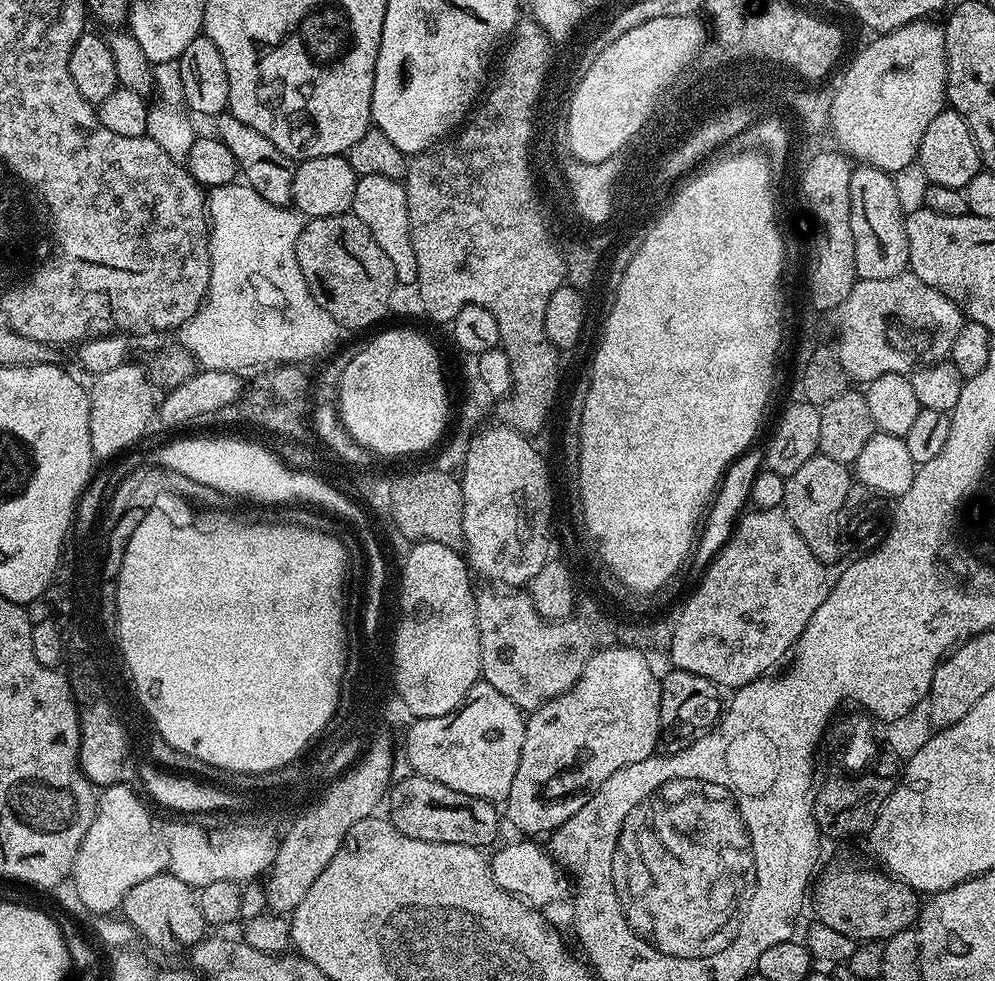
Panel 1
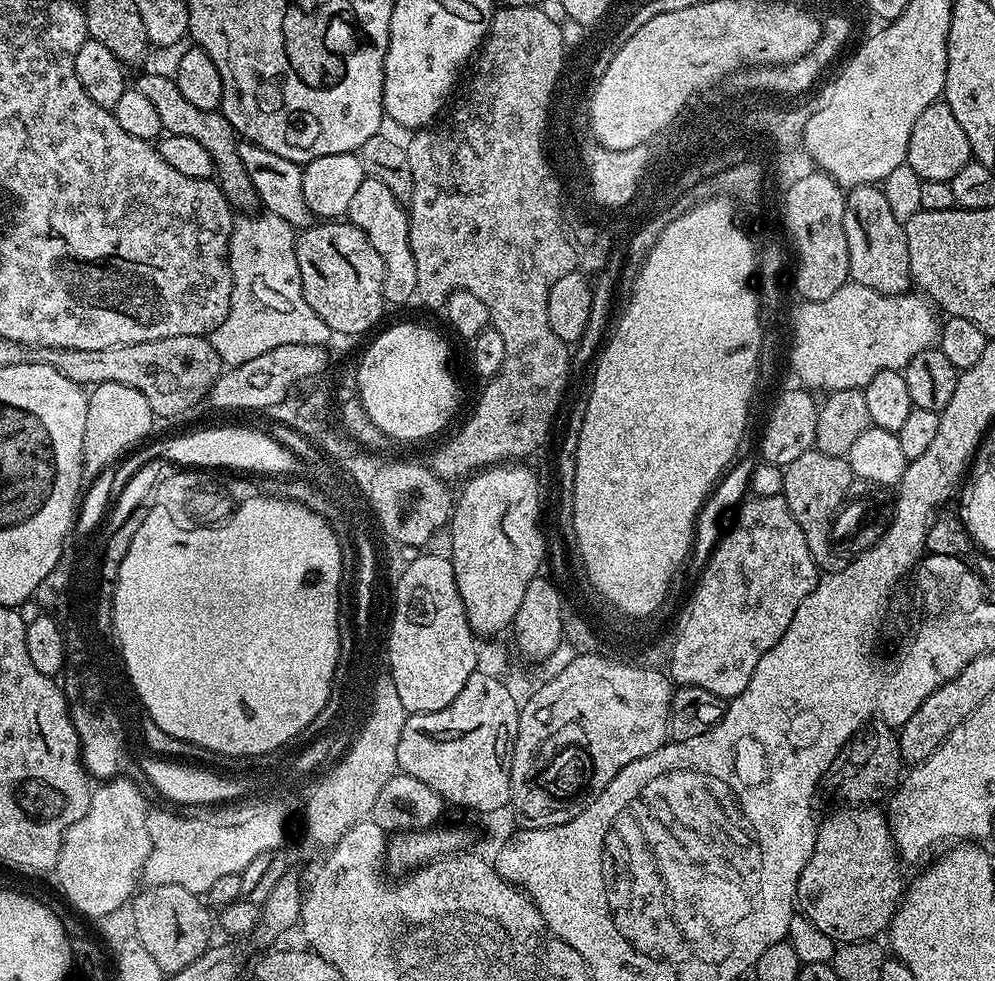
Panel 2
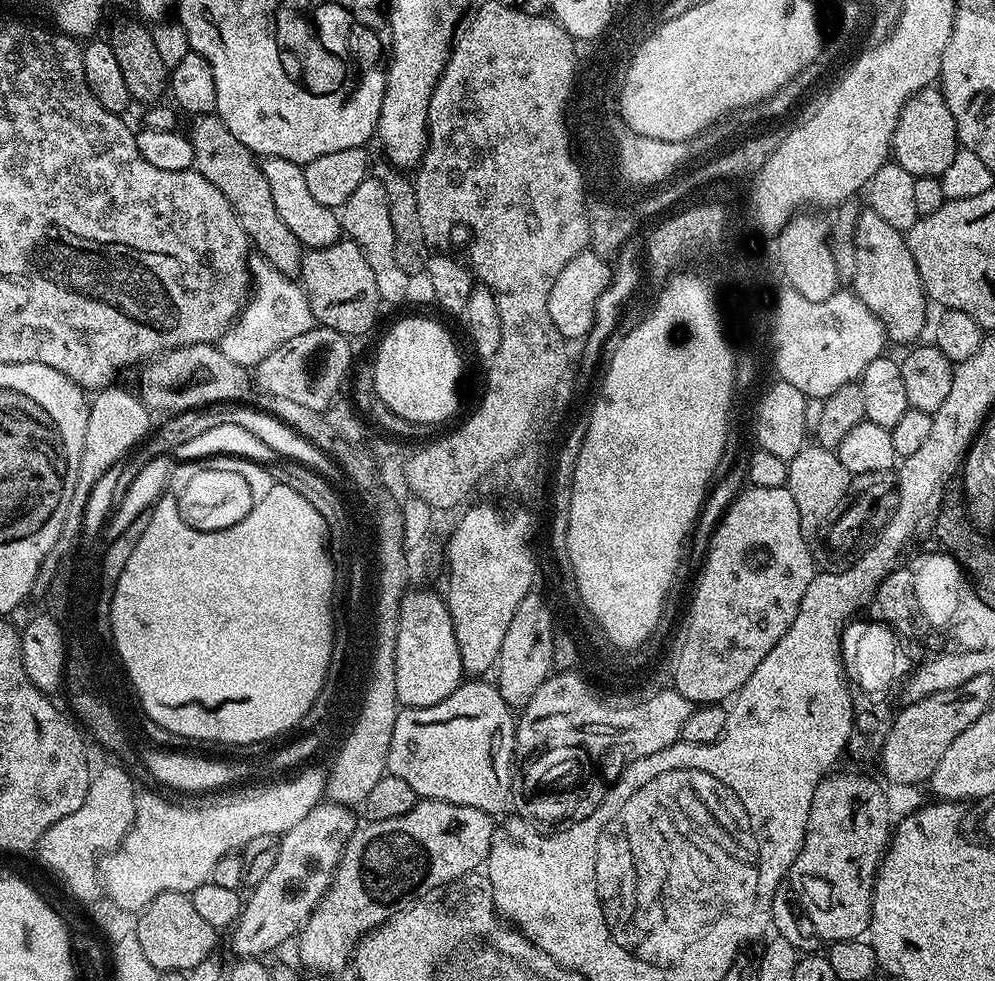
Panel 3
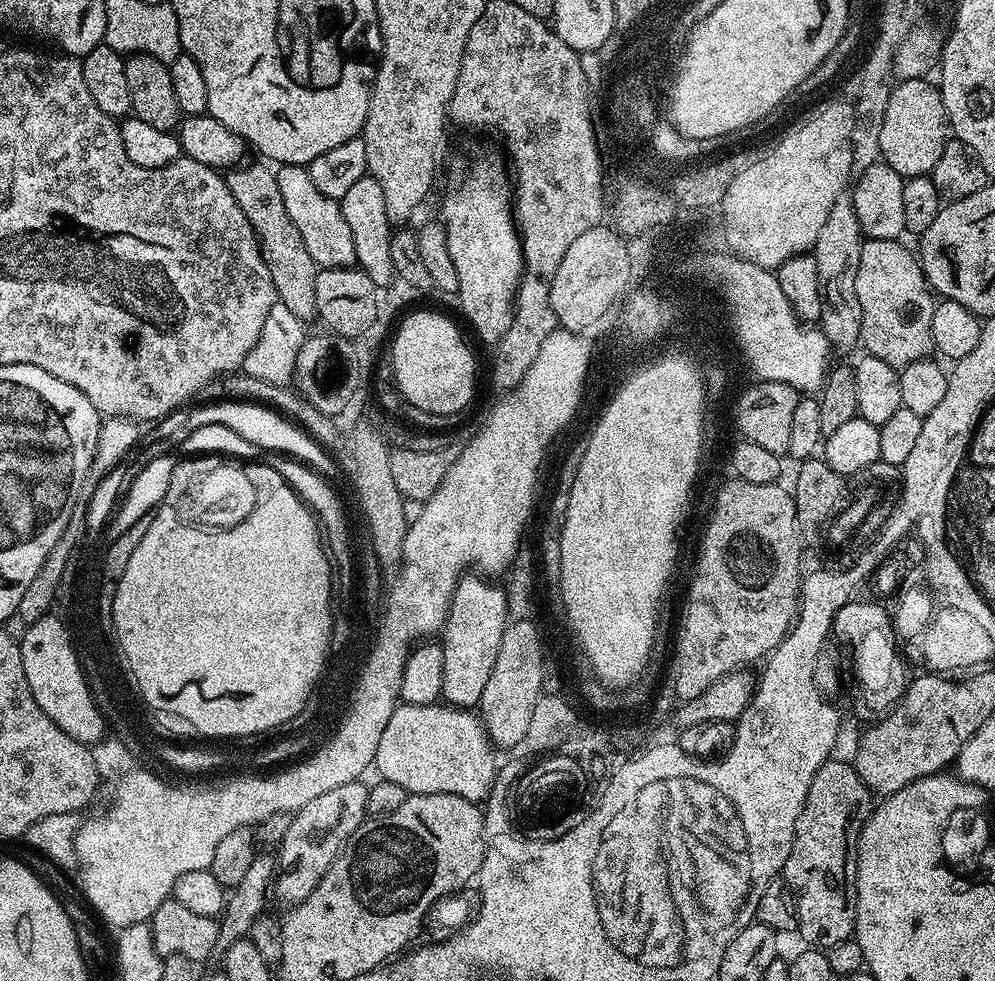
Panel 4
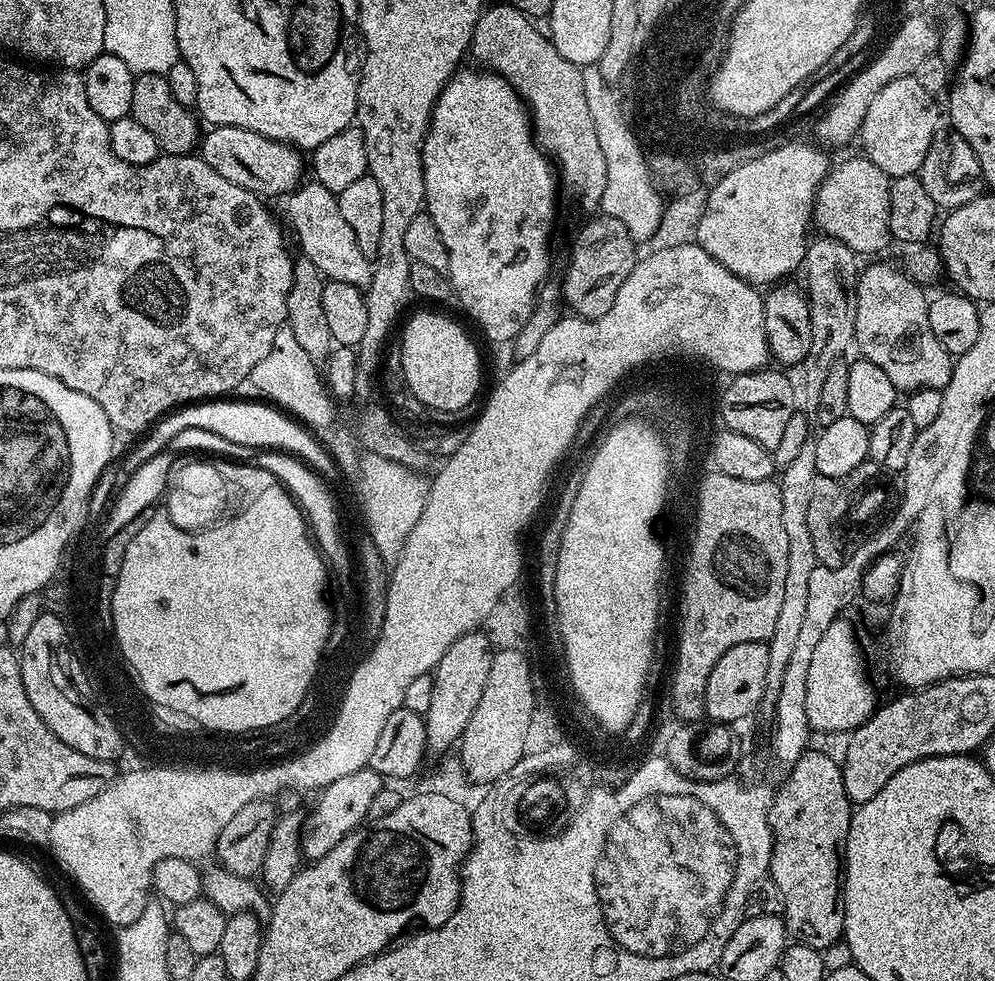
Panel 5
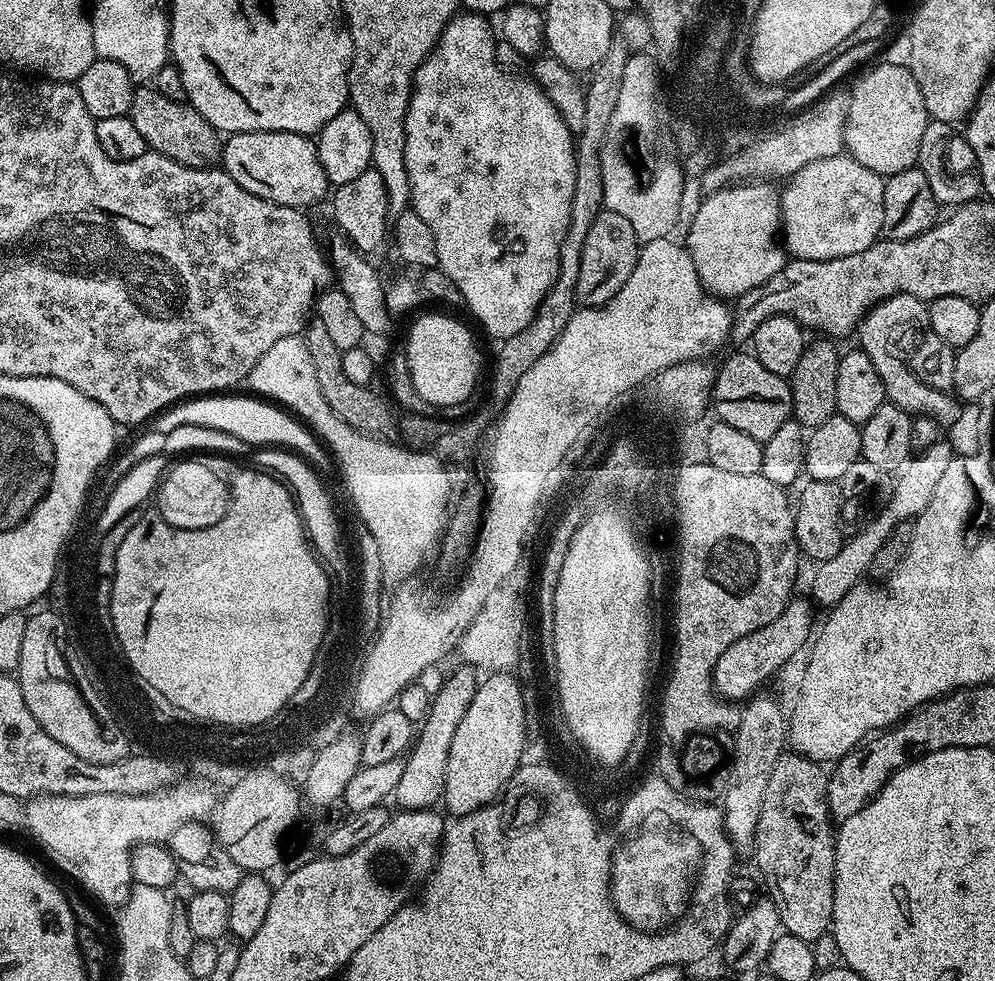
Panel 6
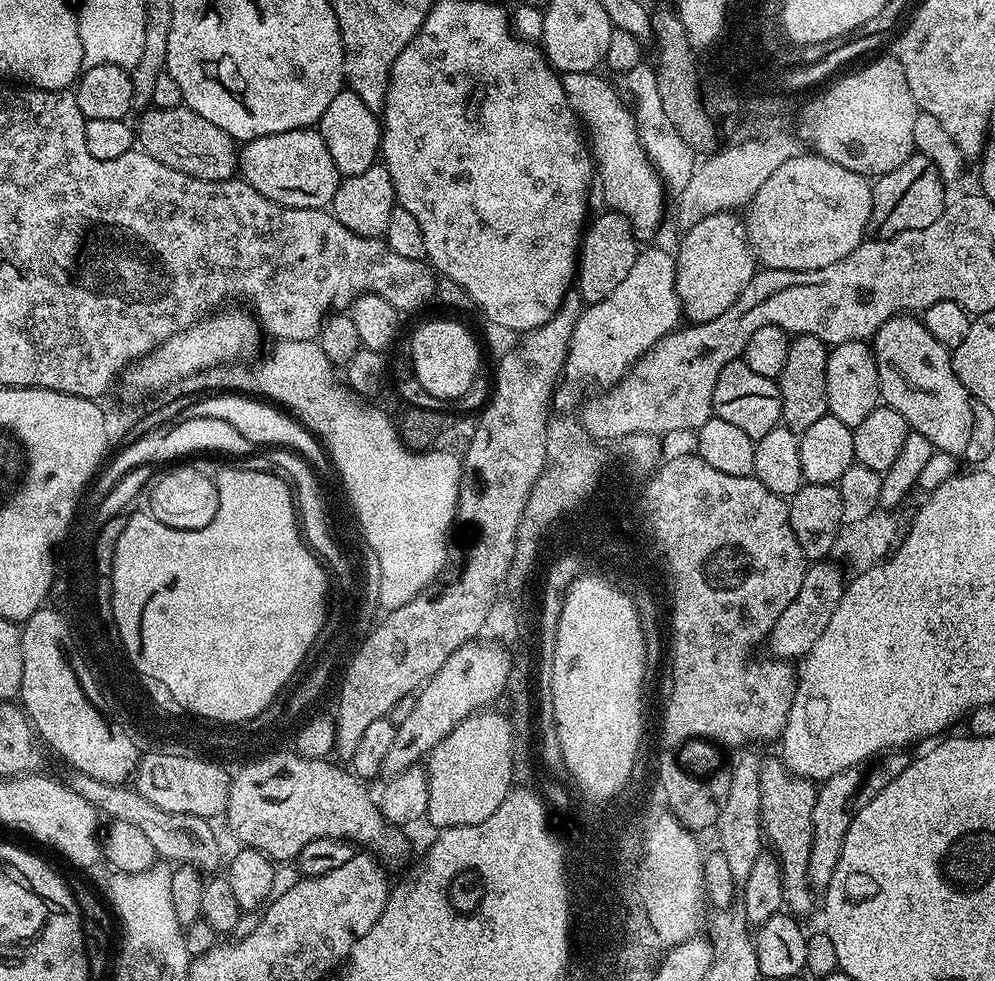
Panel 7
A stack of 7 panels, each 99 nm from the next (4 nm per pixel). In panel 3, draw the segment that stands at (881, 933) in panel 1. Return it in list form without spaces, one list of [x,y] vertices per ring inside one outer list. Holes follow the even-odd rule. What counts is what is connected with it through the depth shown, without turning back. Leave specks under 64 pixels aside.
[[[836,770],[818,782],[818,790],[814,790],[802,850],[792,863],[787,879],[798,894],[804,913],[810,922],[814,922],[814,930],[821,941],[861,939],[867,933],[868,923],[872,921],[872,888],[876,885],[876,871],[880,868],[894,831],[892,808],[888,805],[888,796],[883,788],[885,785],[877,780],[859,776],[856,772]]]

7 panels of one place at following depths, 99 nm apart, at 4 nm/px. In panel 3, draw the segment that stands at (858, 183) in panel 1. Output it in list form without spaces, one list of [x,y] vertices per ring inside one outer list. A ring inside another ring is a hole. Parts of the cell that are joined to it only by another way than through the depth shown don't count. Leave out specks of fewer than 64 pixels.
[[[864,210],[856,222],[853,245],[857,252],[857,270],[850,284],[856,297],[884,323],[889,341],[908,344],[904,346],[915,345],[924,332],[930,301],[920,280],[918,266],[914,266],[914,254],[910,254],[905,233],[894,230],[882,214]]]

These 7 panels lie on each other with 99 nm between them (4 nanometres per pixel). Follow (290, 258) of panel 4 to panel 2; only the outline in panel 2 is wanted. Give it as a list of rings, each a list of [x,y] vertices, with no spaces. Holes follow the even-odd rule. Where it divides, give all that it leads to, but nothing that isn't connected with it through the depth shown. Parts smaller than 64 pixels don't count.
[[[151,70],[145,71],[134,86],[140,93],[145,94],[155,113],[158,114],[163,131],[169,136],[185,136],[194,138],[205,147],[206,154],[210,154],[214,169],[214,179],[220,185],[222,194],[227,198],[229,204],[236,210],[252,210],[257,207],[256,191],[252,185],[250,174],[246,174],[246,166],[242,166],[240,147],[235,130],[226,122],[223,112],[219,110],[202,110],[192,105],[178,90],[175,80],[162,78],[162,74],[154,74]]]

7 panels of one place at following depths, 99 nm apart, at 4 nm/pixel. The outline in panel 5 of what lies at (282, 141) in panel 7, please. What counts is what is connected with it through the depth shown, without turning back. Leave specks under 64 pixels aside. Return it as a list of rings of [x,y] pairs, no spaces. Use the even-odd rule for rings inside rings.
[[[218,124],[209,127],[203,133],[198,145],[198,155],[200,159],[210,166],[210,170],[218,170],[222,178],[227,178],[229,182],[234,182],[234,186],[242,186],[247,192],[255,192],[261,198],[268,196],[287,197],[289,192],[293,192],[301,183],[300,175],[306,172],[306,164],[300,161],[301,153],[293,148],[291,144],[283,144],[280,140],[271,140],[254,130],[246,130],[238,126],[226,126]]]

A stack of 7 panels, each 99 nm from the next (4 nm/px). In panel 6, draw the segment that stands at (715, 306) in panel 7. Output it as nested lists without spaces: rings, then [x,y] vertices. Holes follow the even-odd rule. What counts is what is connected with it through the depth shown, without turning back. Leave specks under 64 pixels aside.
[[[736,182],[703,197],[698,212],[687,221],[686,247],[707,292],[721,298],[755,293],[786,263],[782,247],[780,192],[772,182]]]

